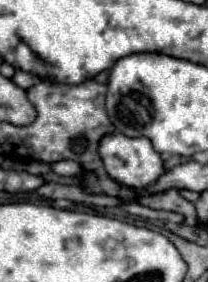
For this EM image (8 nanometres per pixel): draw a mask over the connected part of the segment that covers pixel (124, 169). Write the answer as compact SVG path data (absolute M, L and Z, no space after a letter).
M107 134L99 140L99 156L107 174L115 182L131 188L153 184L165 172L161 156L151 148L147 138Z

